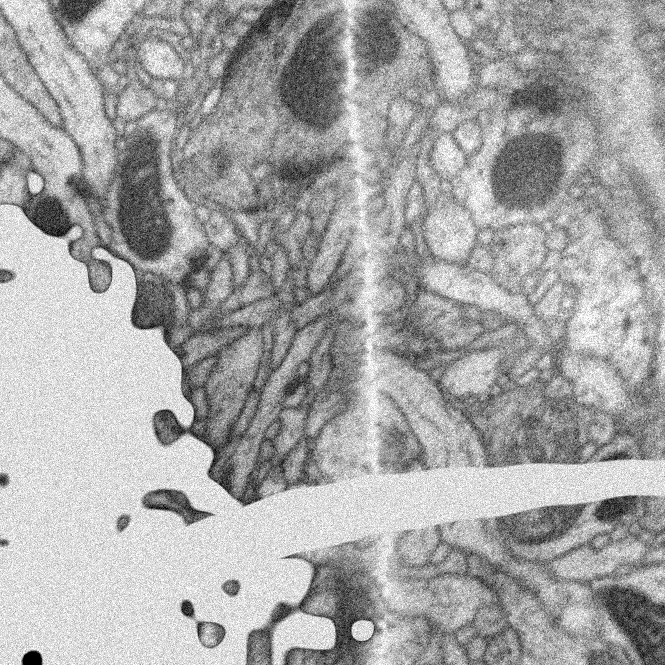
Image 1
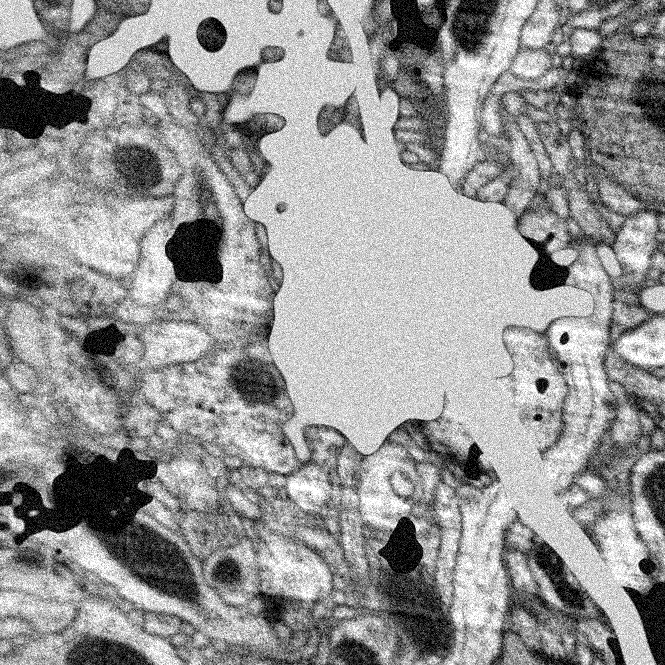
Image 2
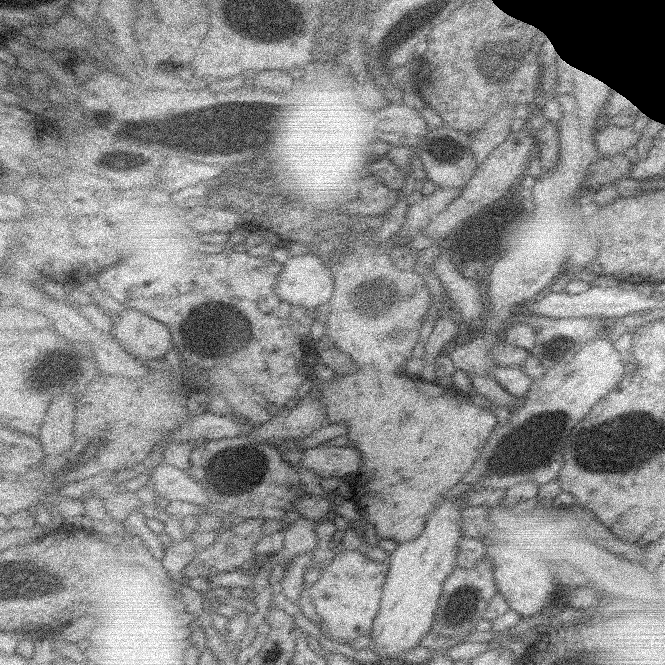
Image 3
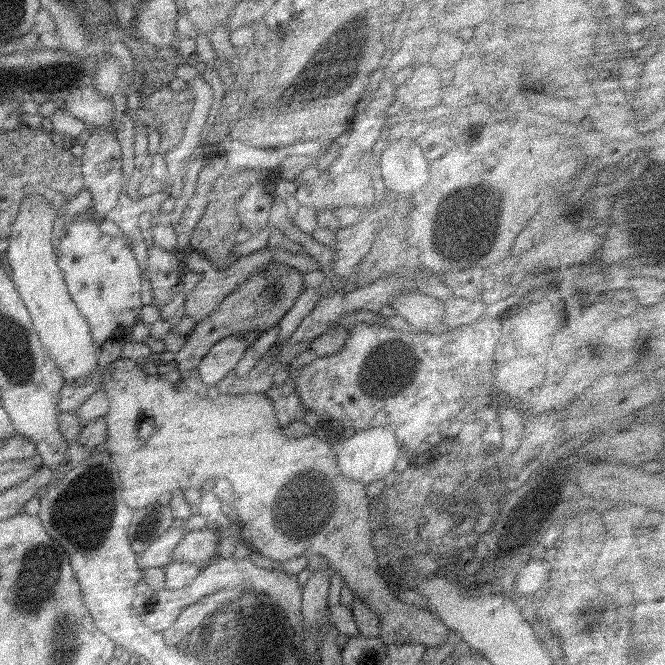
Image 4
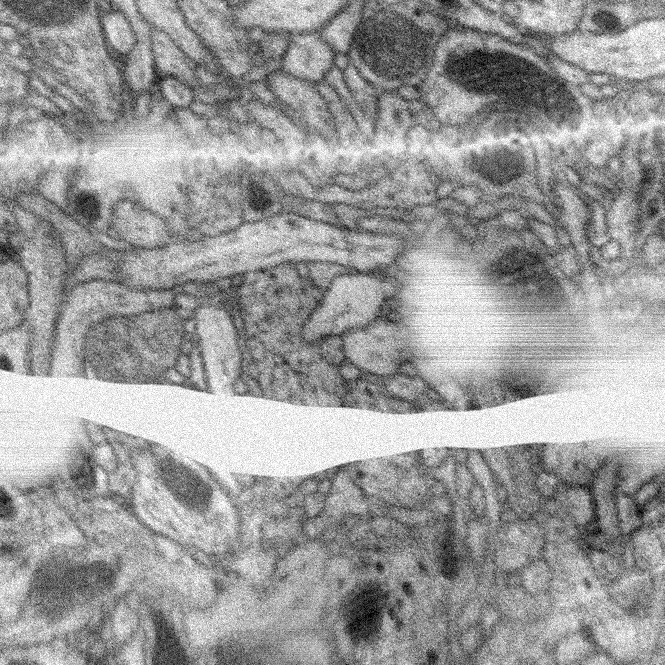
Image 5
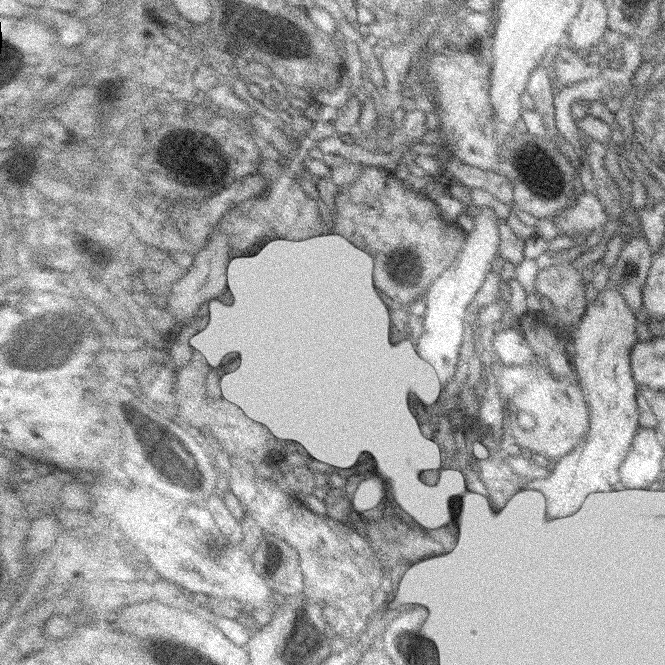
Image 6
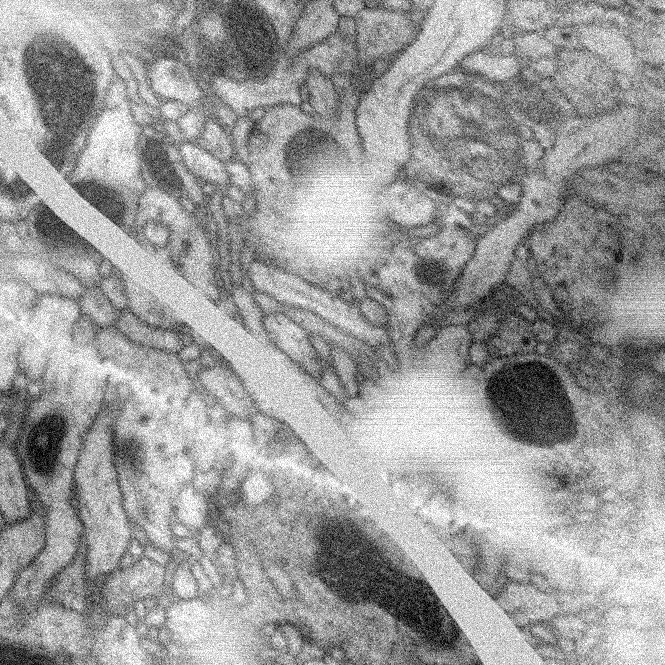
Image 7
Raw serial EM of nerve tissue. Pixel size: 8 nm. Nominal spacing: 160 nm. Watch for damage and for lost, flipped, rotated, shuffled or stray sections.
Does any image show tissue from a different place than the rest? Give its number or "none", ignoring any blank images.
none

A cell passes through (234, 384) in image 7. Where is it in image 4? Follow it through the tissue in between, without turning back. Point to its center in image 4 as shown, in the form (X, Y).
(212, 286)

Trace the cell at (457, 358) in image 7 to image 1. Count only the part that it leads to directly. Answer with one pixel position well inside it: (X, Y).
(449, 234)

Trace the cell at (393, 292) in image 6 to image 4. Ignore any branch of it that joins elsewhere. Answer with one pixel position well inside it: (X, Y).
(258, 303)

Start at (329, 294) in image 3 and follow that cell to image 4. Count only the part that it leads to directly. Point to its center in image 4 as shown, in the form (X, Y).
(369, 456)

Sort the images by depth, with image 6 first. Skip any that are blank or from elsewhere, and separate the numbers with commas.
6, 2, 3, 4, 7, 1, 5

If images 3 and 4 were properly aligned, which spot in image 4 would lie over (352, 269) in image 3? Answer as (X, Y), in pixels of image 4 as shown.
(340, 512)

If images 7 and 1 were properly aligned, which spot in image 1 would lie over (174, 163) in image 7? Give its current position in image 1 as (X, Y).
(247, 463)

